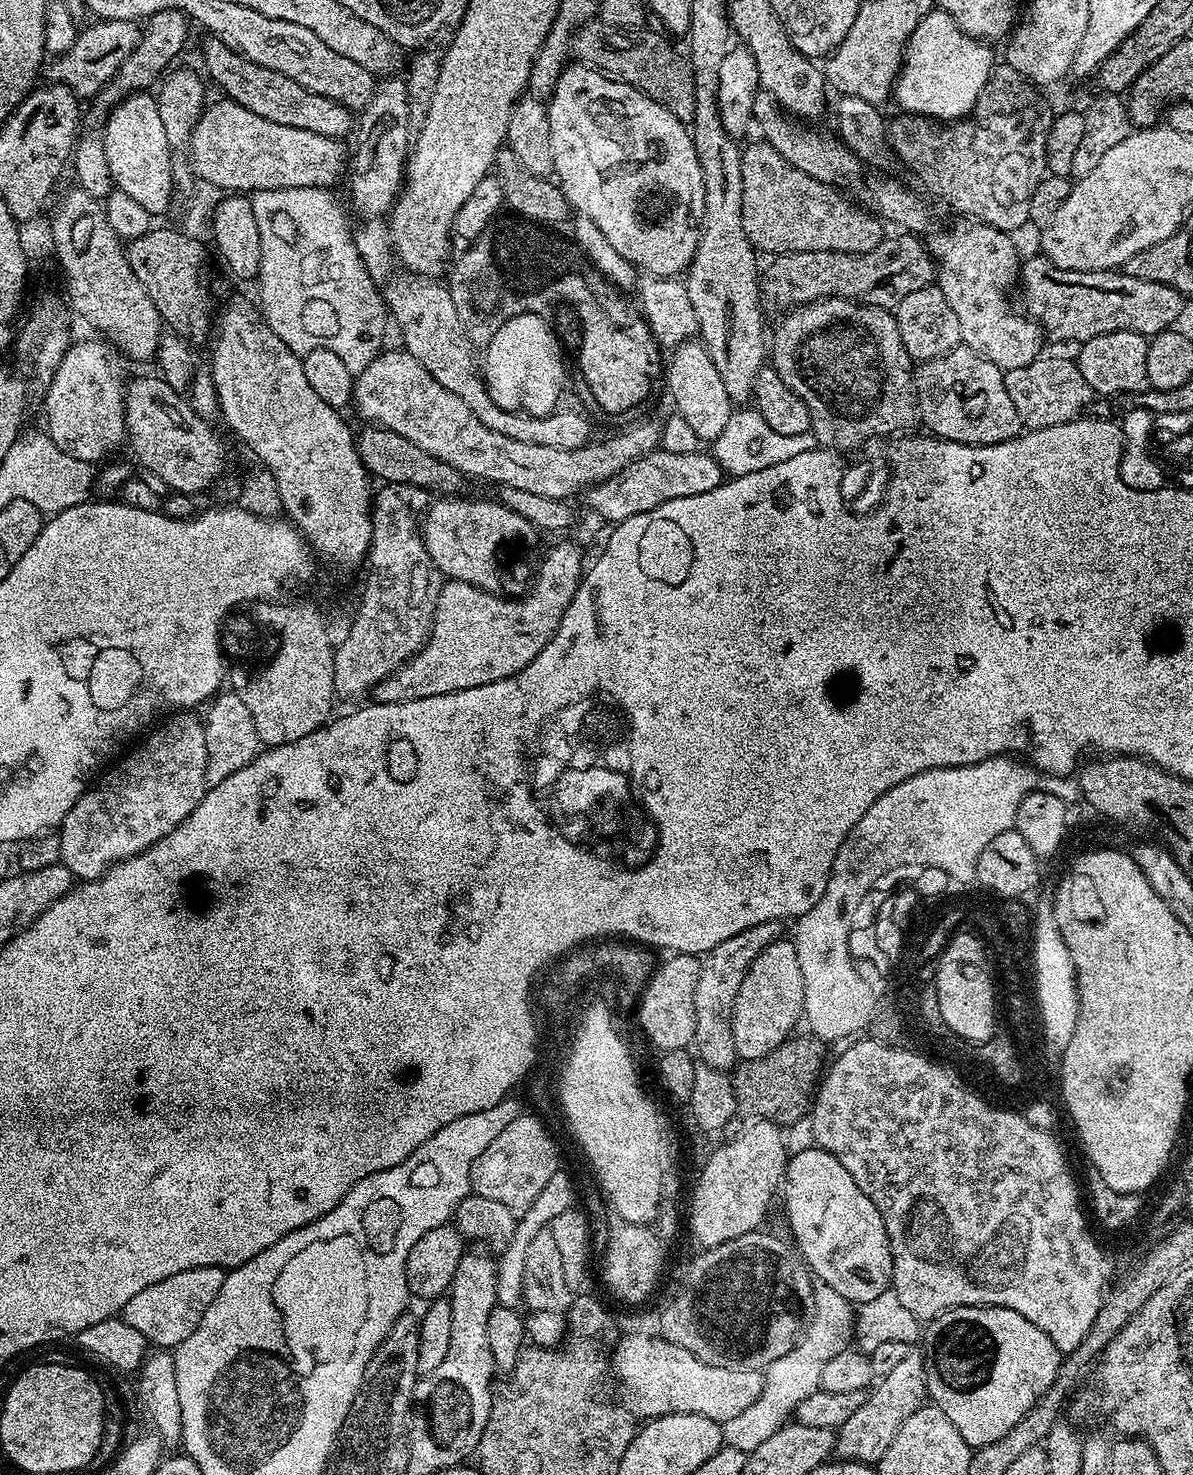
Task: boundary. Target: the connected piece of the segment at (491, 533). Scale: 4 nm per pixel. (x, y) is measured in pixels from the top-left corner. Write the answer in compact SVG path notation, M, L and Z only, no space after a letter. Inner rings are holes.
M437 499L437 504L433 503L422 516L424 545L436 571L448 580L473 584L495 596L525 595L538 571L538 530L522 514L514 514L495 499L458 499Z

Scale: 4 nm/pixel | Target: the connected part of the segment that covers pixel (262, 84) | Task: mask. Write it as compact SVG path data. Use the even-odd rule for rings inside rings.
M215 38L206 40L204 52L202 51L203 67L205 70L207 68L209 76L224 91L221 93L227 99L233 100L238 106L246 106L246 110L250 110L250 114L258 114L258 118L266 118L270 122L282 122L282 126L298 126L300 130L314 130L314 134L326 134L337 138L348 138L351 132L353 135L358 124L353 109L347 108L345 104L334 98L314 94L310 90L306 90L306 86L298 86L298 82L294 82L294 78L286 78L286 74L282 74L278 70L268 70L266 66L252 62L250 58L227 48L220 40Z

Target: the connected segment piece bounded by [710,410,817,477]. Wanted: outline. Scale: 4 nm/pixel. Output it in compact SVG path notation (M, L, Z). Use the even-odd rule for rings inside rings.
M748 410L733 411L725 430L710 444L712 455L729 477L754 474L754 470L766 470L766 466L786 462L797 454L806 454L806 450L817 447L816 436L811 431L793 435L778 434L757 411L744 411Z

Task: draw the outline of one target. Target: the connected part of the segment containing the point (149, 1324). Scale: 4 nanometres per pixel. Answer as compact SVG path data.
M198 1266L194 1270L182 1270L182 1274L170 1274L170 1278L162 1278L162 1282L154 1282L154 1286L146 1286L146 1290L134 1294L134 1298L126 1302L122 1319L126 1326L139 1330L149 1345L174 1350L194 1334L198 1322L202 1322L202 1314L206 1314L218 1290L222 1290L225 1275L225 1269L214 1266Z

